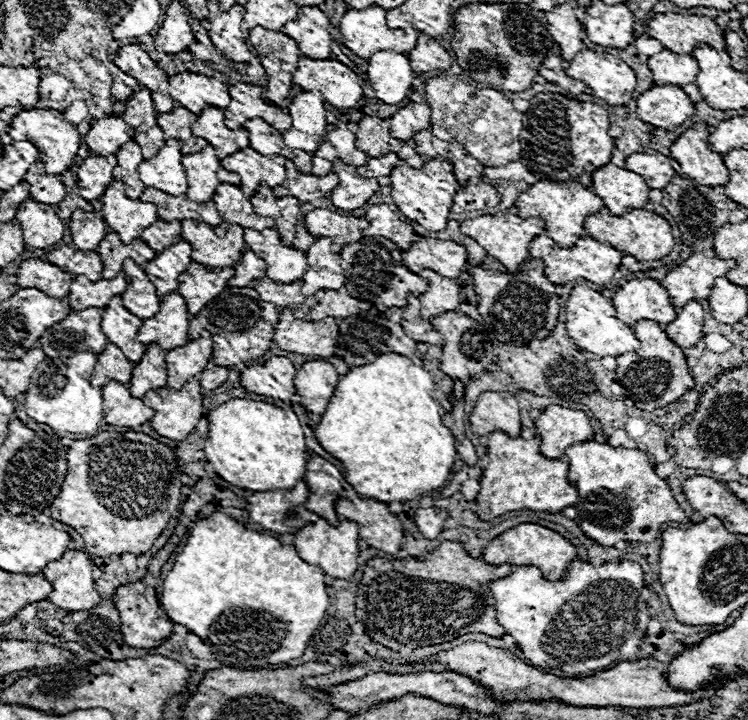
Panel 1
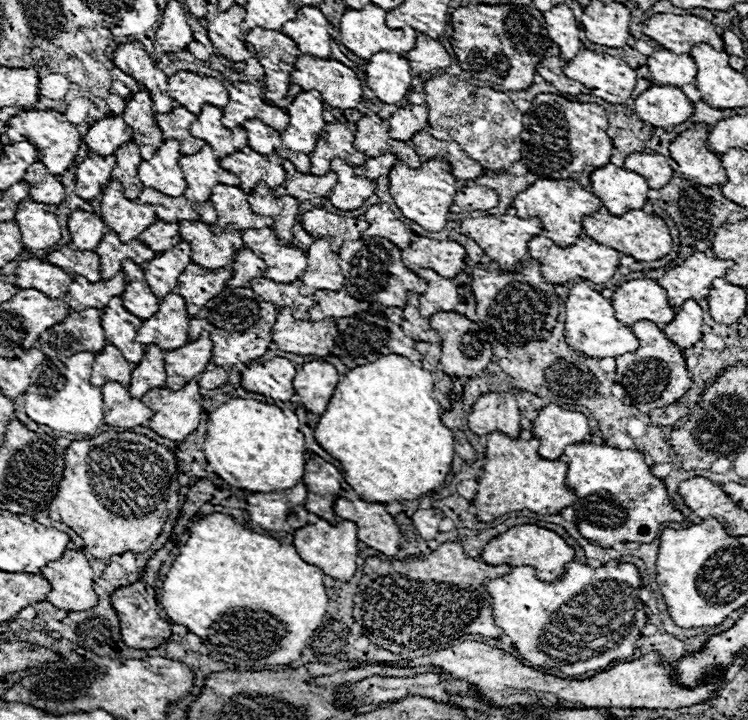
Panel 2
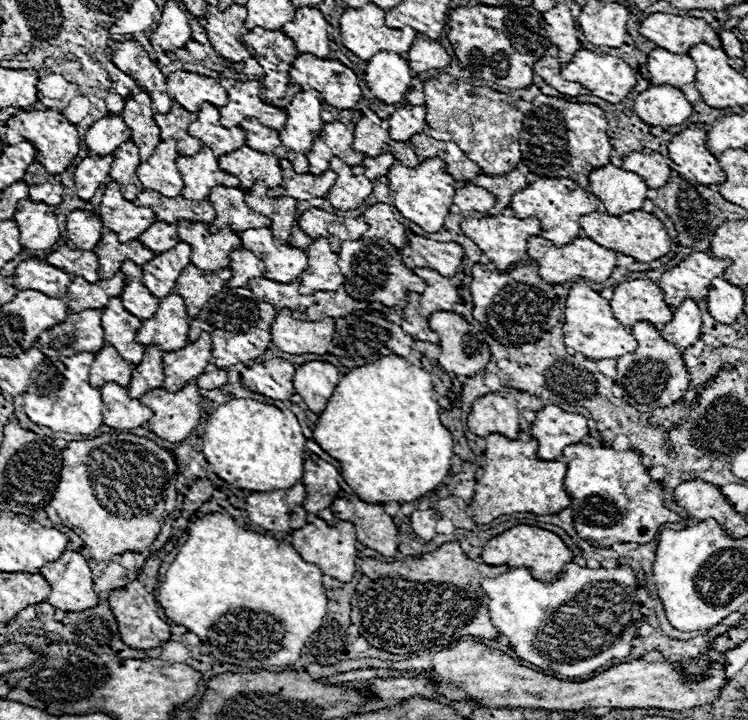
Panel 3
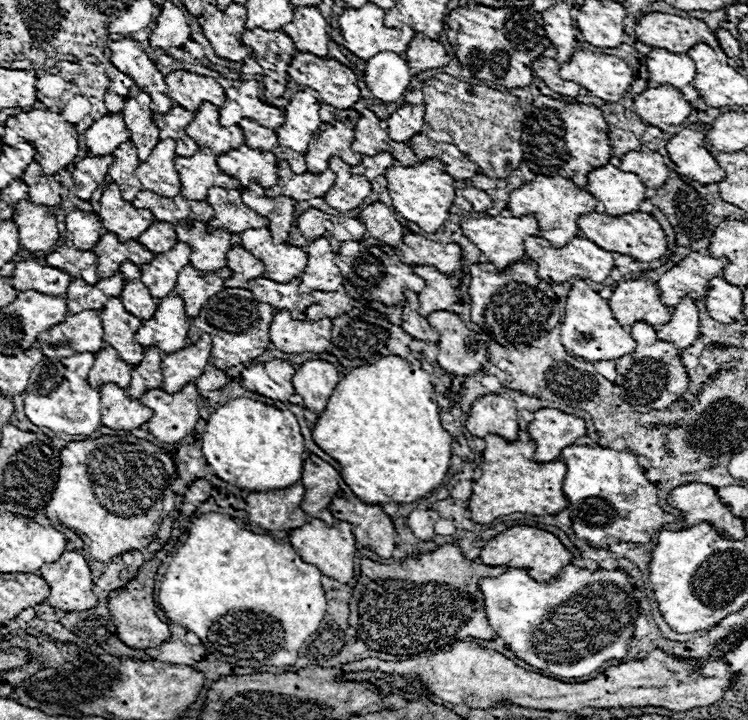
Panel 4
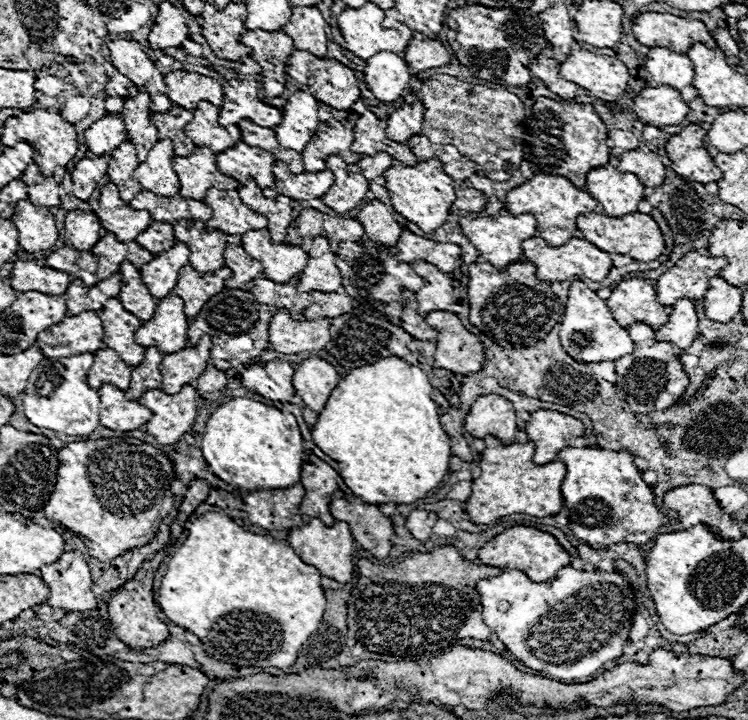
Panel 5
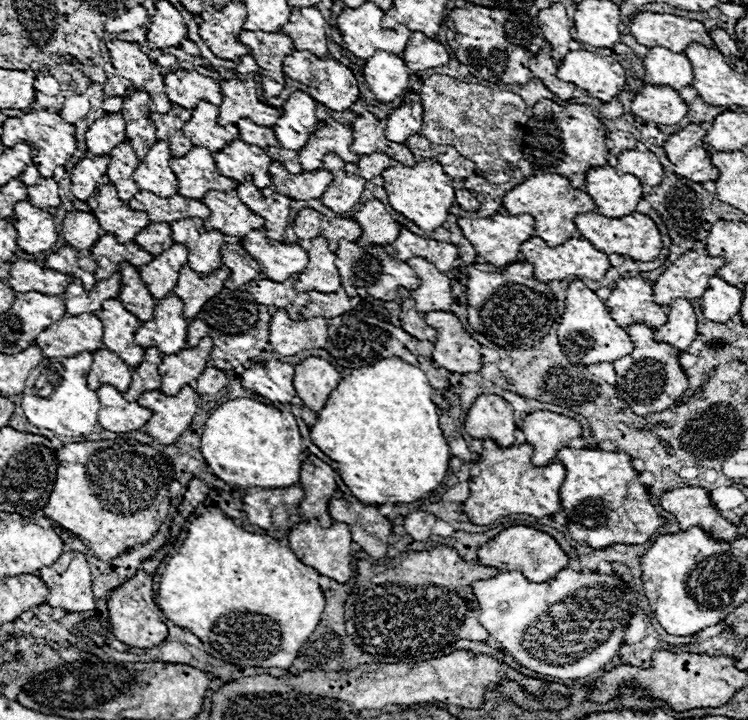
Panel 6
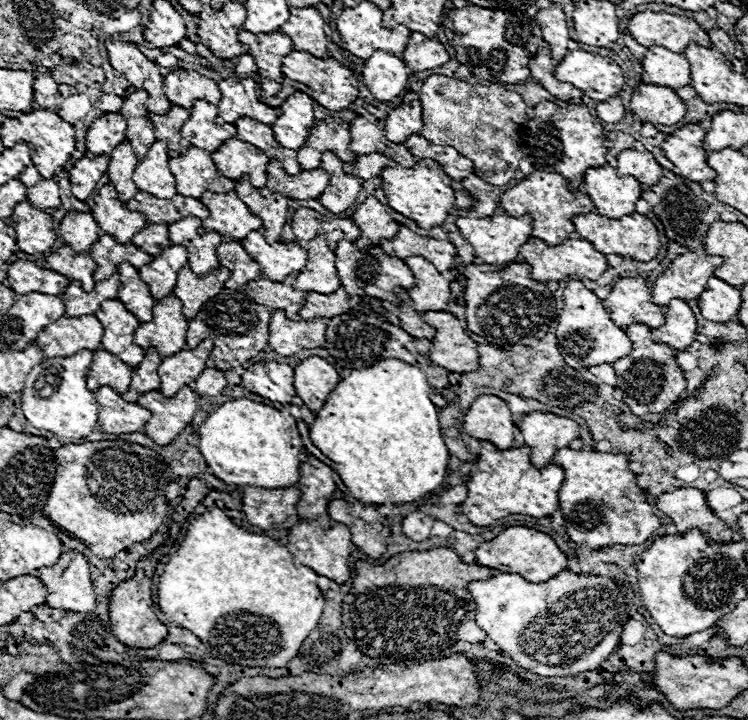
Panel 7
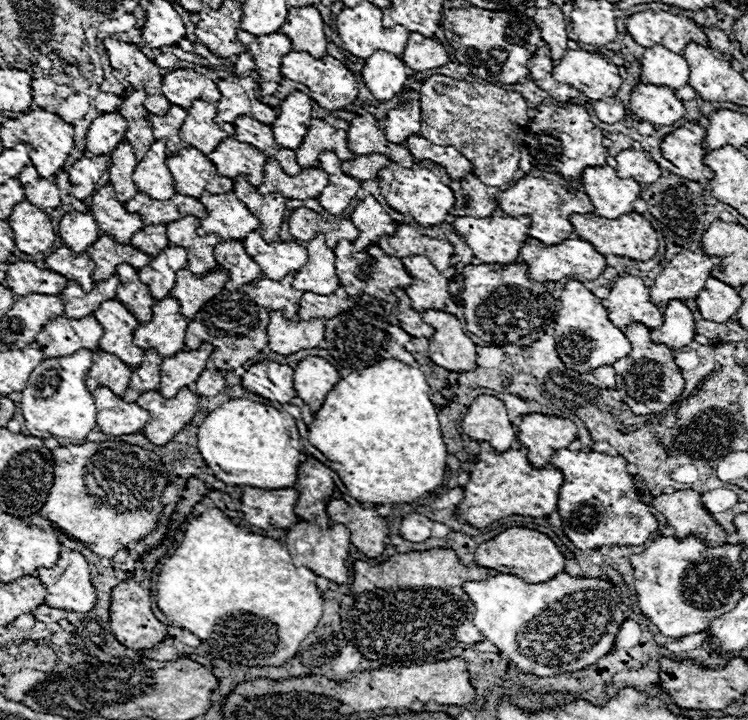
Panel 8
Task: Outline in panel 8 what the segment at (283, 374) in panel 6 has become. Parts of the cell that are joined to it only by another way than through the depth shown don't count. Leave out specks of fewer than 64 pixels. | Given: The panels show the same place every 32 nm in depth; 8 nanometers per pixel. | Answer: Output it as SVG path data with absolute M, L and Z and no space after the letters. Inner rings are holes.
M264 360L264 362L252 364L242 374L242 386L248 392L254 392L262 398L278 400L280 404L284 404L296 396L292 386L292 374L294 370L290 366Z

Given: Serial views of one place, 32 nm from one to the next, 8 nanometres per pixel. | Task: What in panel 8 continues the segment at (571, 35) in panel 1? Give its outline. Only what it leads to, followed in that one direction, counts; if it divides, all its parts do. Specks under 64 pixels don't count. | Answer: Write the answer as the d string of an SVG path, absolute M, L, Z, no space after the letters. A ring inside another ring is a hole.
M550 4L548 8L536 10L534 16L538 28L542 30L542 40L550 46L550 56L552 60L562 60L564 52L568 50L568 24L562 14L562 10L556 4Z

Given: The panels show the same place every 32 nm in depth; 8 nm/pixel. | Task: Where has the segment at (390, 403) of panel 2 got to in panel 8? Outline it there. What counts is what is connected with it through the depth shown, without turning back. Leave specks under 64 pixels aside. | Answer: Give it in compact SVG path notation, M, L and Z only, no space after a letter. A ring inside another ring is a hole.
M392 358L380 360L364 370L352 370L350 376L342 378L330 390L322 408L314 414L314 422L308 424L308 440L328 460L342 464L342 470L346 472L340 472L340 478L352 498L362 504L414 502L444 482L448 450L440 434L438 408L428 398L430 392L432 388L420 368Z

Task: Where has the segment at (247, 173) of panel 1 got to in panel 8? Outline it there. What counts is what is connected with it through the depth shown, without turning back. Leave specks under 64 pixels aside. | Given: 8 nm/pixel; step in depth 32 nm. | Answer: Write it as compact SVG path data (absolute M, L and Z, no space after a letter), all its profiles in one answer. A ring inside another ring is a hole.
M228 138L220 148L216 148L216 152L210 152L208 158L216 164L220 176L244 176L256 188L264 182L264 166L268 158L250 144Z

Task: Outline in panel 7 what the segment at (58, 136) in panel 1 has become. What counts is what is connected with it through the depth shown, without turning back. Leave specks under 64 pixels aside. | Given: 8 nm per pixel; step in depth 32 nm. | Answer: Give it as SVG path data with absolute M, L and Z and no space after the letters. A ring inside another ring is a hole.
M32 110L28 114L22 114L20 118L6 118L4 122L4 134L10 136L10 132L14 132L20 140L24 140L26 144L30 144L32 152L32 160L34 166L38 168L40 176L44 178L52 178L54 170L64 166L66 160L72 156L72 152L76 150L76 140L74 140L74 126L64 122L56 112L48 112L48 110Z

